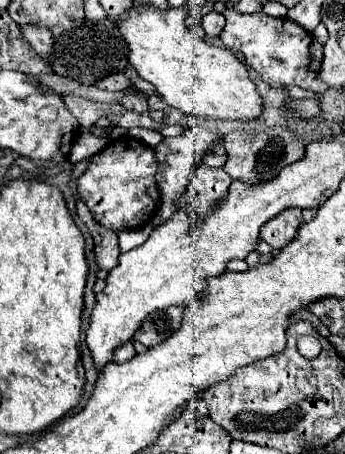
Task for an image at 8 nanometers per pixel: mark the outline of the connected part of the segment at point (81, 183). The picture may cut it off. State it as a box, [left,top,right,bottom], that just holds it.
[77,137,159,231]

